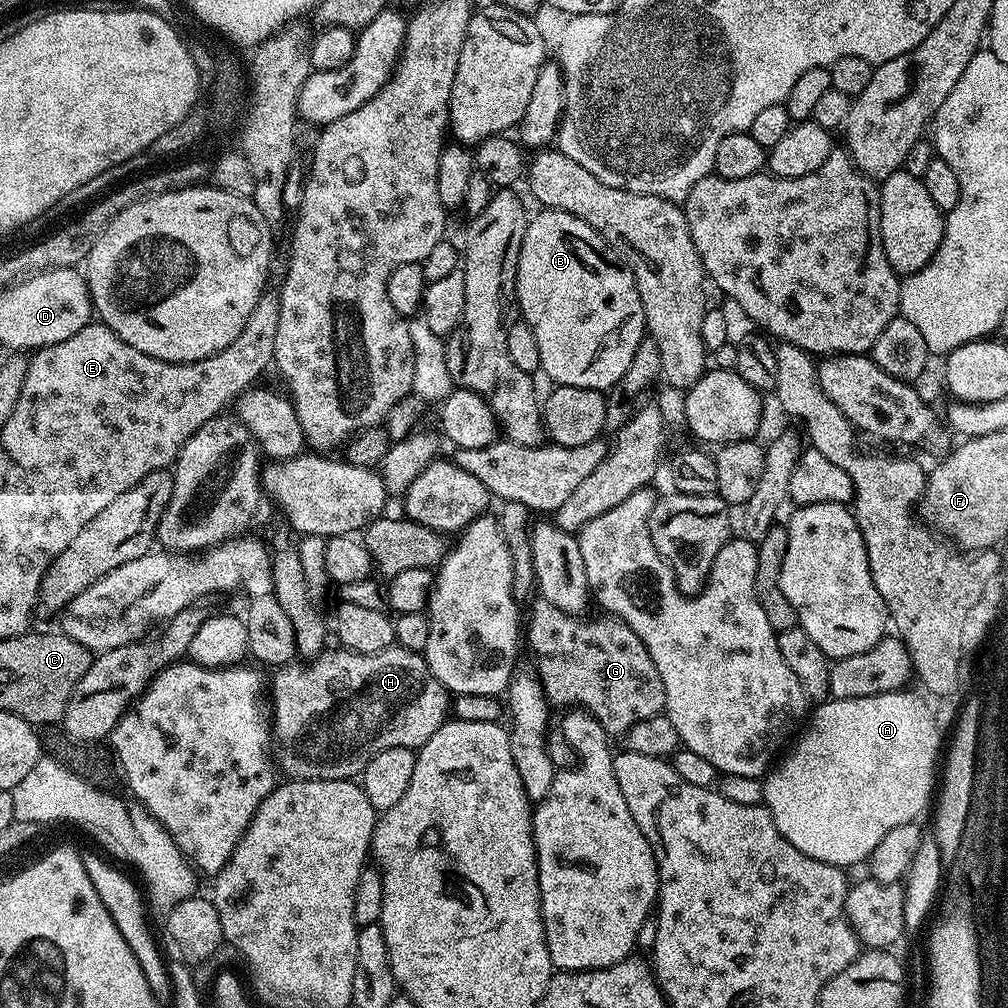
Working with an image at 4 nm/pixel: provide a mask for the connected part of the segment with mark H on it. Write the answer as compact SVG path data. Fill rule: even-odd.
M395 646L382 650L378 654L358 654L347 650L335 651L325 650L315 659L309 659L307 662L293 662L281 667L277 671L280 673L273 680L271 677L270 700L274 705L274 756L282 769L283 775L285 772L285 777L294 780L351 780L359 777L370 762L370 758L382 754L382 750L387 748L418 750L422 745L428 743L430 734L434 734L434 730L441 728L446 719L446 713L450 708L449 693L430 674L428 664L424 661L421 653L411 652L405 648L397 648Z

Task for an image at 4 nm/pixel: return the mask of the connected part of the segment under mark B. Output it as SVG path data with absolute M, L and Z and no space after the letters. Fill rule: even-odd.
M540 210L540 213L533 215L528 221L528 229L522 238L522 250L518 254L518 274L516 275L516 302L518 305L519 315L522 317L523 323L530 326L530 330L534 330L534 338L538 338L538 354L540 355L540 366L543 375L548 375L553 385L559 386L578 386L579 388L598 388L607 390L613 388L618 382L618 378L622 378L622 374L626 374L626 370L630 367L630 361L634 359L634 350L638 350L638 346L646 339L646 329L644 326L644 303L638 294L638 286L631 268L625 261L621 260L620 255L602 238L602 234L598 234L586 223L582 218L578 218L574 214L566 214L565 212L553 212L551 210Z

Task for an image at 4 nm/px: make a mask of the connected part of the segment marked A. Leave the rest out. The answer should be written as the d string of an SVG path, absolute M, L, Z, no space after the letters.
M908 691L845 700L828 698L817 703L813 712L811 709L803 725L804 733L802 728L795 737L796 745L783 753L784 761L777 763L762 780L763 807L768 809L774 826L790 846L818 862L846 870L854 862L867 860L874 846L878 846L894 826L913 823L927 806L928 799L930 804L938 780L942 742L940 746L940 732L931 710Z

